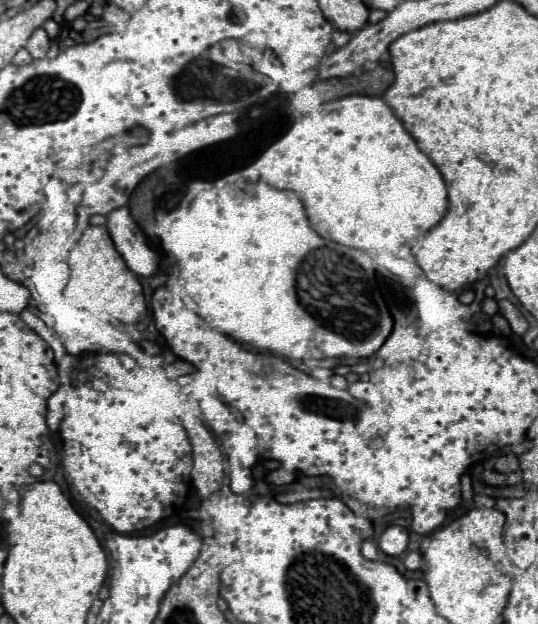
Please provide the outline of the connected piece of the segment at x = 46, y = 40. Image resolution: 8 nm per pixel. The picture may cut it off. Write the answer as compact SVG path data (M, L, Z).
M42 27L36 29L34 35L28 39L26 49L30 51L32 57L44 57L48 53L48 49L50 49L50 37L48 37L48 33Z

